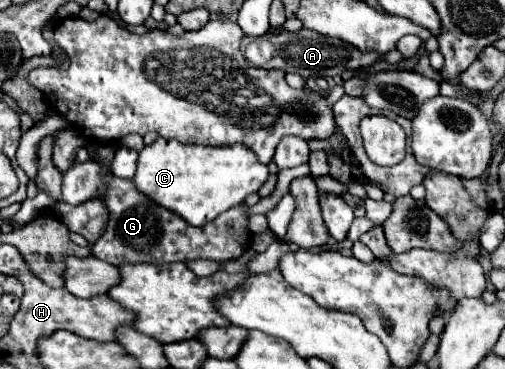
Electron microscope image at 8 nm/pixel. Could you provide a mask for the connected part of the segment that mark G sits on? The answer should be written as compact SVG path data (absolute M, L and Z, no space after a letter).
M87 159L83 163L75 161L63 173L61 185L63 201L69 205L81 205L87 199L103 197L109 207L109 223L101 239L93 245L93 255L111 265L121 263L171 263L171 261L187 261L187 259L211 259L225 261L237 259L251 243L249 231L249 205L239 203L233 209L221 213L215 221L199 227L189 225L185 219L153 205L147 197L141 197L137 189L133 189L131 179L119 179L113 175L105 175L97 161Z

